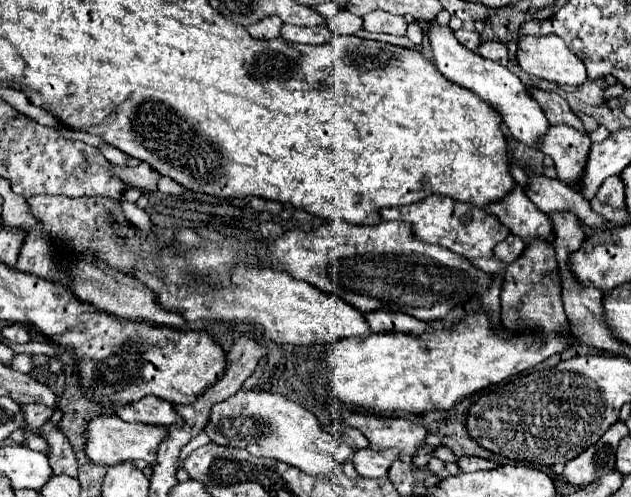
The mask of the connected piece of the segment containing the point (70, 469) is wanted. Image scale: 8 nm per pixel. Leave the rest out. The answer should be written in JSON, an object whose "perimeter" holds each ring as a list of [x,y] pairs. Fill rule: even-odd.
{"perimeter":[[[50,419],[38,429],[38,435],[48,443],[48,459],[50,459],[50,467],[54,469],[54,475],[70,475],[70,477],[78,477],[78,459],[72,451],[70,441],[66,439],[66,435],[60,431],[60,427],[56,427]]]}

